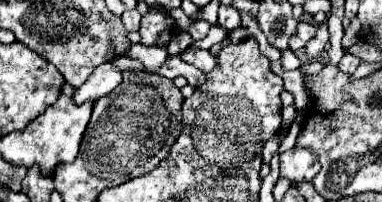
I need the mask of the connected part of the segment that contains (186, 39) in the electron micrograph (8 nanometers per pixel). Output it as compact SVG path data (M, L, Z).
M184 31L178 35L180 36L175 36L168 45L169 56L180 55L193 43L193 39L188 32Z

